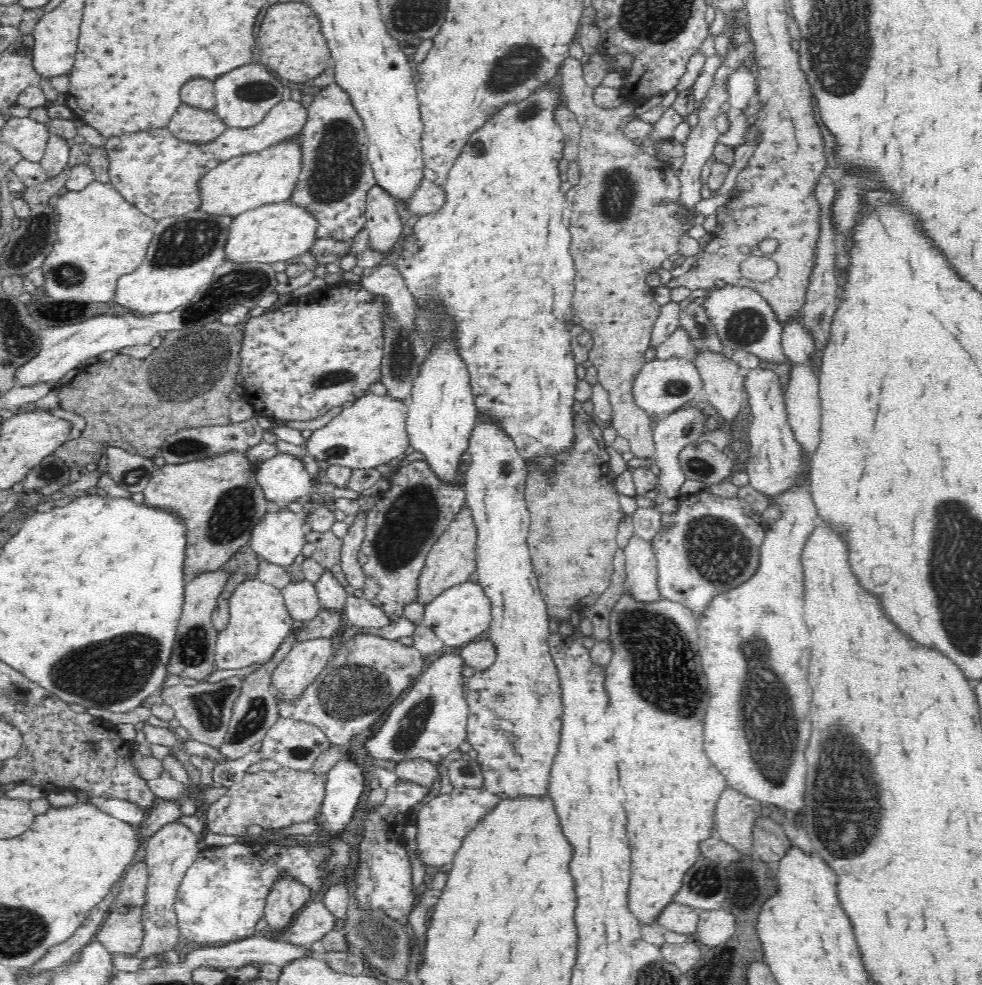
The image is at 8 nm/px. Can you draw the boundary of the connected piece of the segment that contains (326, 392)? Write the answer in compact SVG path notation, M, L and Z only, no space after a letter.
M342 282L317 291L313 295L306 294L299 300L286 299L282 301L282 307L274 311L266 311L260 316L250 316L246 322L241 324L242 338L240 341L240 372L244 379L242 384L243 398L256 410L259 416L268 417L274 421L286 422L306 422L324 415L334 407L342 407L346 402L354 402L360 396L368 394L368 390L372 384L379 382L380 363L383 351L382 329L381 329L381 302L377 298L372 298L361 284L356 282Z

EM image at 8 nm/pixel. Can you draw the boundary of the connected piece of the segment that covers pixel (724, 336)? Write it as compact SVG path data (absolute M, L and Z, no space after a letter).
M730 283L716 288L715 285L704 289L702 304L700 304L707 319L715 328L721 344L729 351L740 349L757 356L760 360L788 366L788 360L780 348L781 322L776 311L766 298L752 287Z

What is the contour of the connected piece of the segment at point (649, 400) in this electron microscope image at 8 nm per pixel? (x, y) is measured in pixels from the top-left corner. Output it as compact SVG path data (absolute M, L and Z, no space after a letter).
M671 356L664 360L653 359L641 365L634 380L632 392L636 405L646 414L667 416L674 413L688 399L702 395L703 380L692 359Z

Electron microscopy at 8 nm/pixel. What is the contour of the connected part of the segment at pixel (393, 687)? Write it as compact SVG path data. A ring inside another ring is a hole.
M356 634L337 648L336 654L332 654L324 670L317 674L298 700L277 702L279 715L310 721L339 746L348 746L349 737L369 732L393 699L410 688L422 672L422 657L414 647L399 640Z

